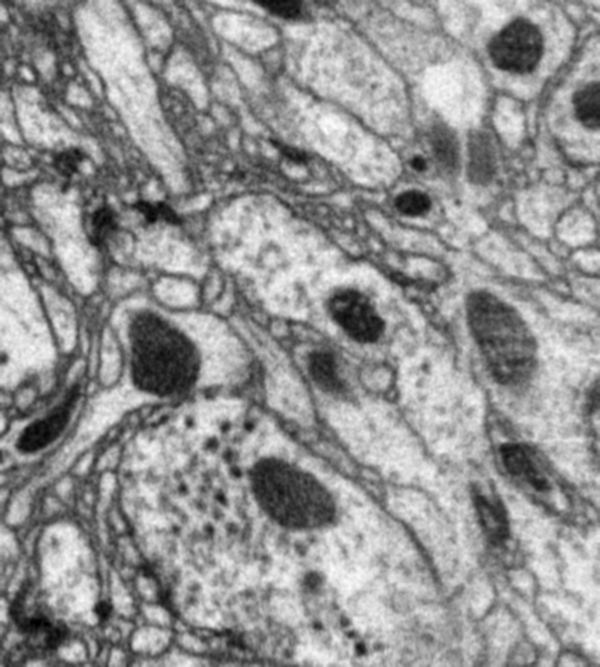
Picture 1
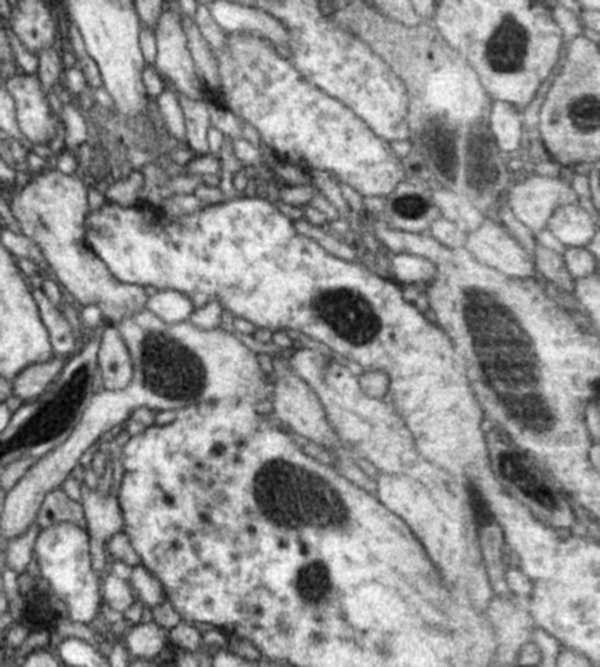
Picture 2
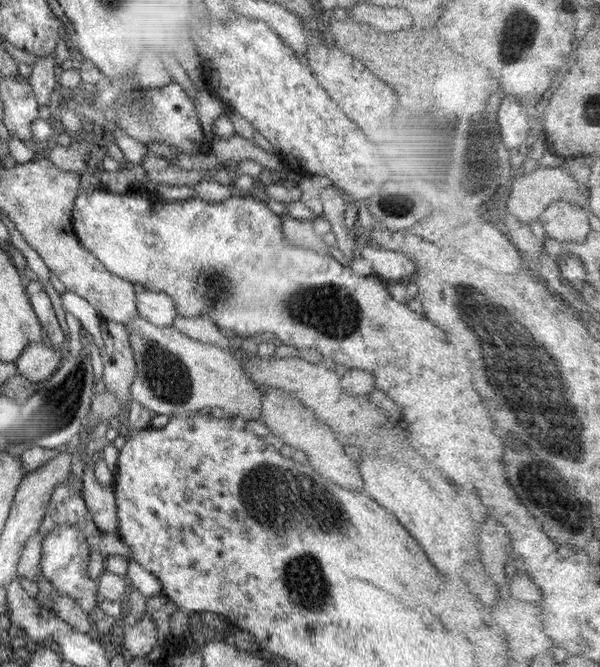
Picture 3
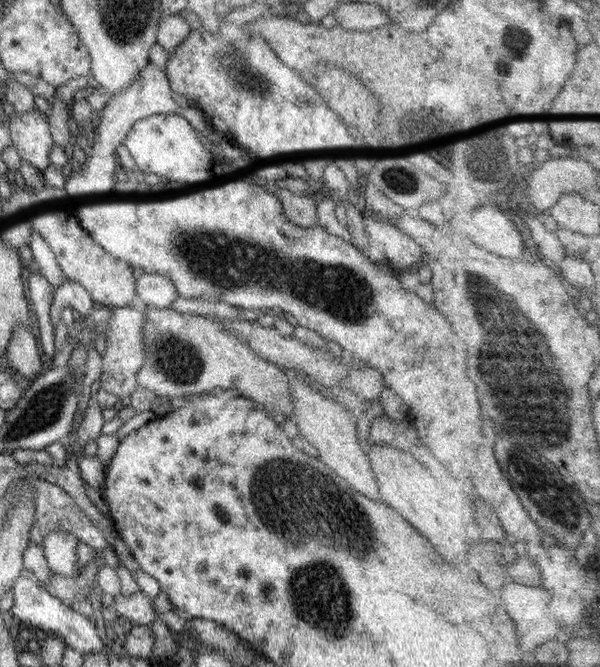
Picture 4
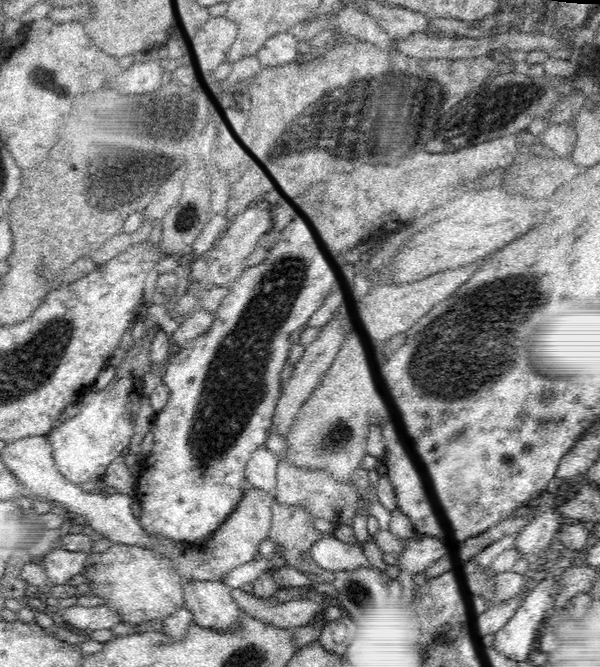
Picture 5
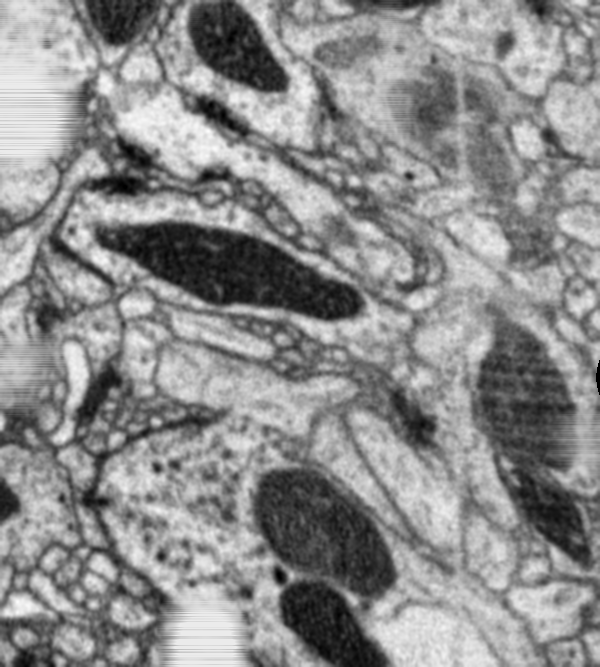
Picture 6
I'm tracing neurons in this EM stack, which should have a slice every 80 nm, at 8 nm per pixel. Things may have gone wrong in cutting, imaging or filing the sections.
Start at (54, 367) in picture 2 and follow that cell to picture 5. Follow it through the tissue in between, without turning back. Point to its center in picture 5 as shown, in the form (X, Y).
(289, 615)

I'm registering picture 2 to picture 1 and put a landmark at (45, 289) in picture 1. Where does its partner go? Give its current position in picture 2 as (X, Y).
(44, 297)

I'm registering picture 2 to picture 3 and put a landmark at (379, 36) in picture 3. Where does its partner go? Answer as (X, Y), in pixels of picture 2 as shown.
(380, 26)

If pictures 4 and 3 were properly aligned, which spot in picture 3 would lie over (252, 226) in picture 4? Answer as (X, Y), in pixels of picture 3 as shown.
(247, 250)

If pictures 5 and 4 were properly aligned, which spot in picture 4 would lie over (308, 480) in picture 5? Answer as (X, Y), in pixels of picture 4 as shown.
(143, 342)

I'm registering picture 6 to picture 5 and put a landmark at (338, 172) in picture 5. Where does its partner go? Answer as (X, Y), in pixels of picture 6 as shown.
(466, 370)

